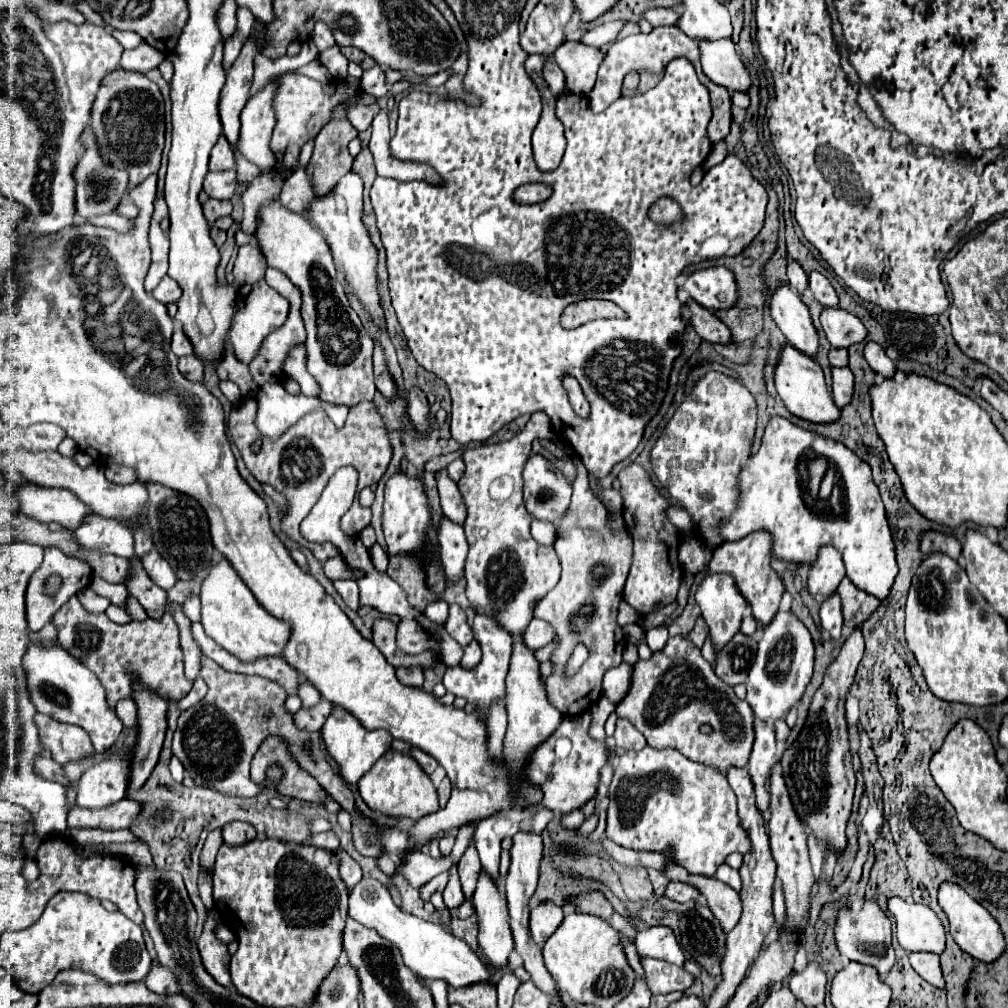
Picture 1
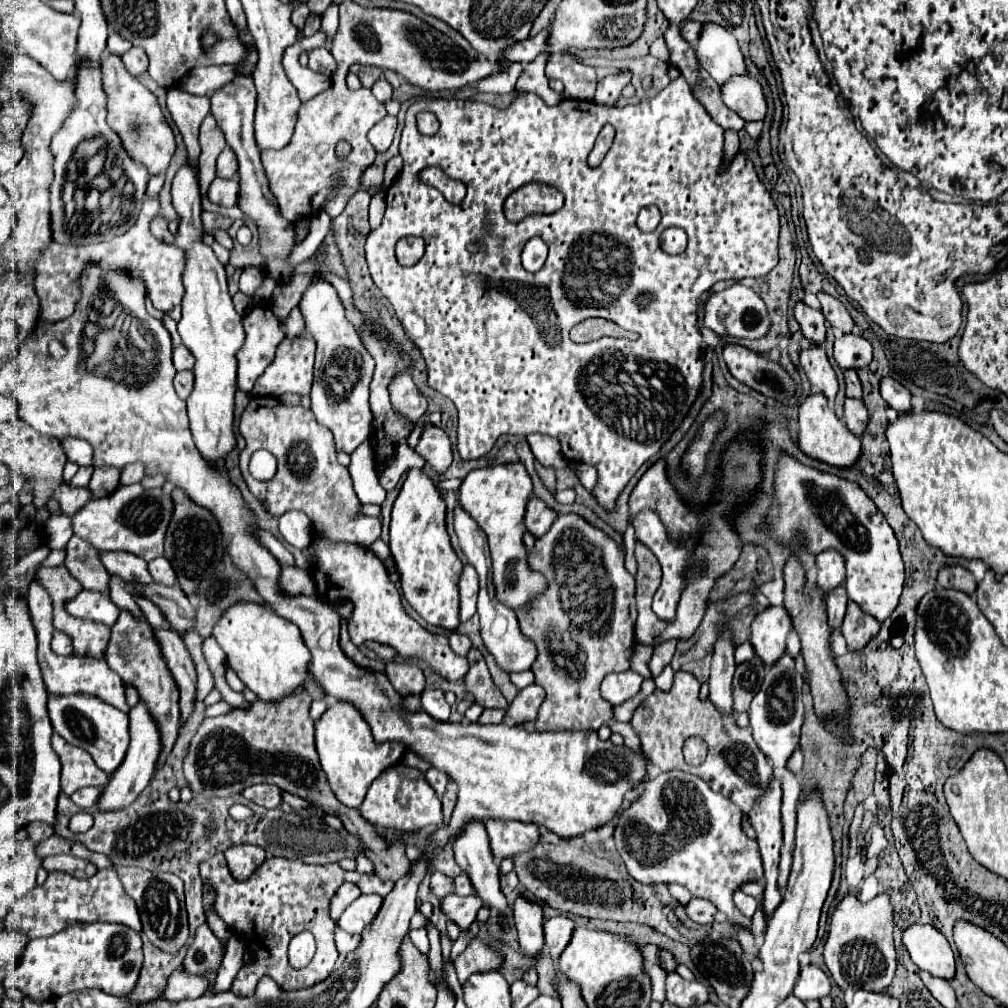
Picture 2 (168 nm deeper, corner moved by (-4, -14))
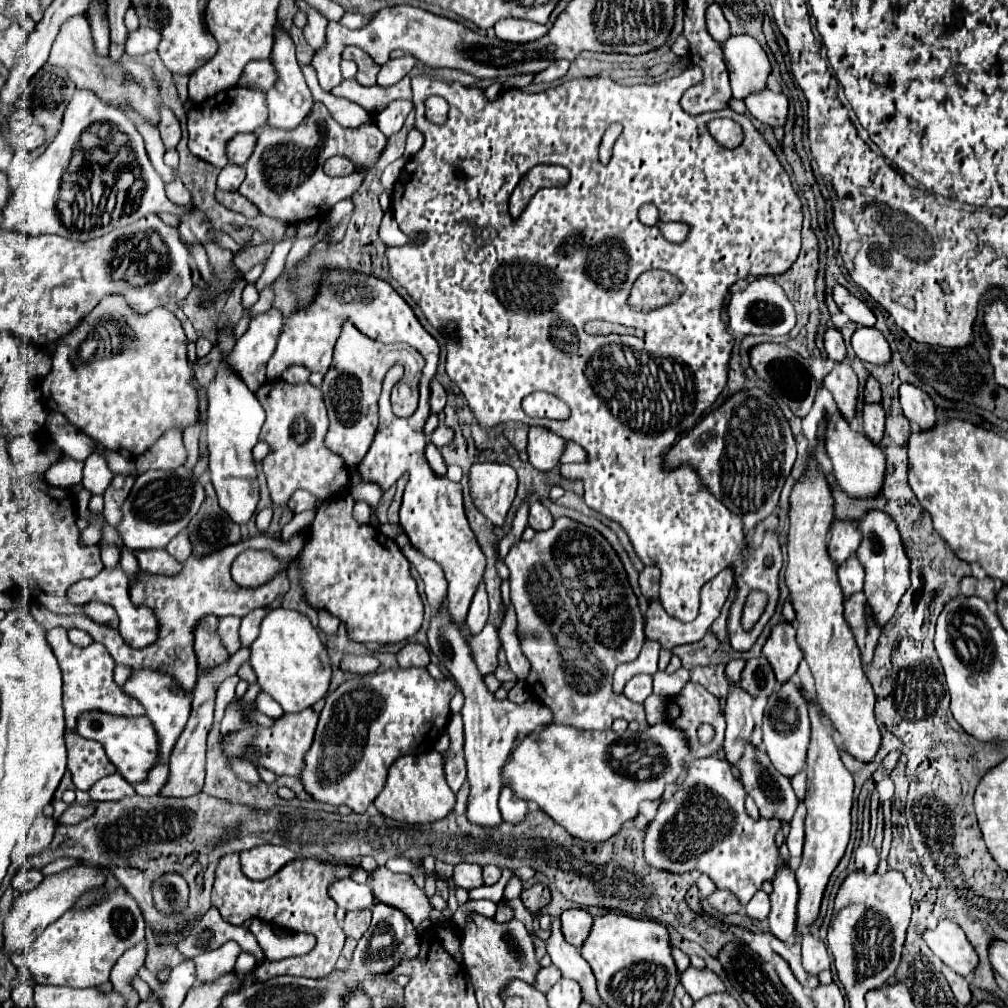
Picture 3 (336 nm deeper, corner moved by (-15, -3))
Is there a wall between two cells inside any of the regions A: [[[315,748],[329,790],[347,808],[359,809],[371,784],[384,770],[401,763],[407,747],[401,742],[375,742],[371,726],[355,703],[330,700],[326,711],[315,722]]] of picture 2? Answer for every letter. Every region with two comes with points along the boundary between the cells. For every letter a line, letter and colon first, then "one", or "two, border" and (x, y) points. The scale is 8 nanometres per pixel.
A: one

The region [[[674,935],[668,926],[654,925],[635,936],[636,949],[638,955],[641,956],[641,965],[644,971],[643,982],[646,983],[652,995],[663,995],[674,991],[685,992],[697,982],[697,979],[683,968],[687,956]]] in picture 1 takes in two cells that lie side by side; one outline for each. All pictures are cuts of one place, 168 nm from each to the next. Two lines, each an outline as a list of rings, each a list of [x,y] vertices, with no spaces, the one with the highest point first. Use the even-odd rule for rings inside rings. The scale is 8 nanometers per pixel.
[[[654,925],[635,936],[635,945],[641,958],[656,958],[675,966],[684,966],[687,958],[671,928],[665,925]]]
[[[641,958],[644,971],[643,982],[652,995],[663,995],[669,992],[682,991],[696,984],[695,979],[681,966],[658,960],[656,958]]]

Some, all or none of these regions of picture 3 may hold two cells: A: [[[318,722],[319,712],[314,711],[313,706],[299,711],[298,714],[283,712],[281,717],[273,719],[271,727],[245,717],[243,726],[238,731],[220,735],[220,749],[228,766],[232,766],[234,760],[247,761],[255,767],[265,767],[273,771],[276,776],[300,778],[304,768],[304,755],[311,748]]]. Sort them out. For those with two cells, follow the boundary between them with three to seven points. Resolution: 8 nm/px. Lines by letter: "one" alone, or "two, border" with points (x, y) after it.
A: one

